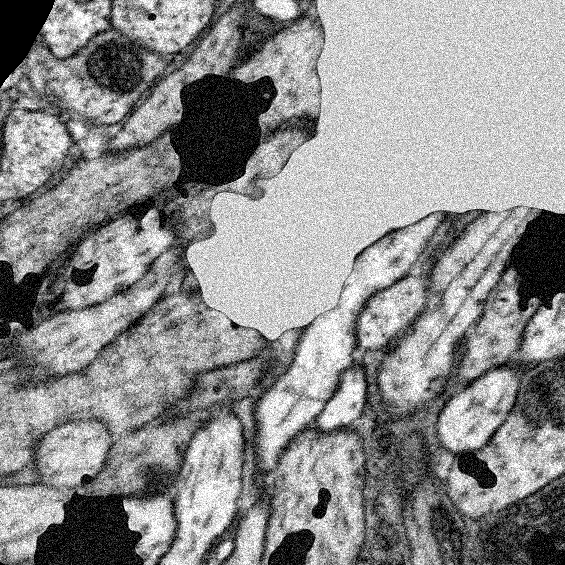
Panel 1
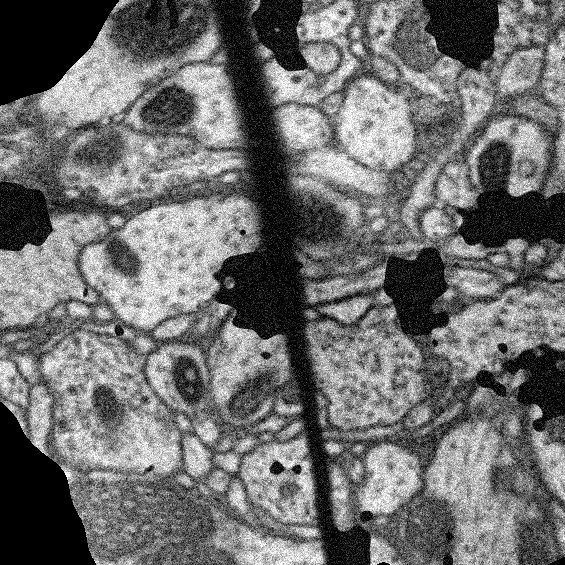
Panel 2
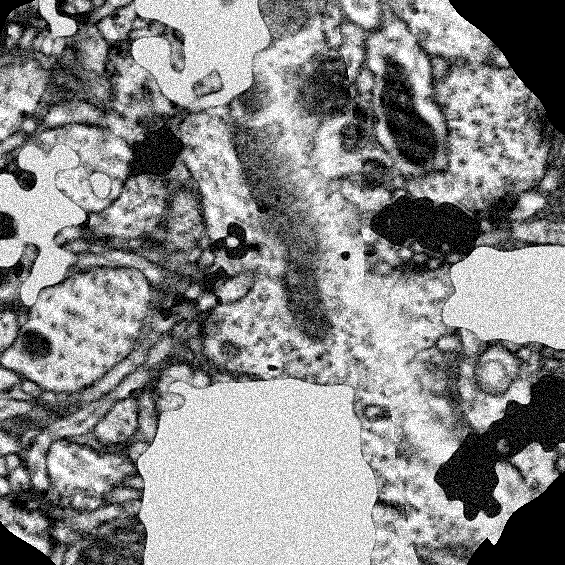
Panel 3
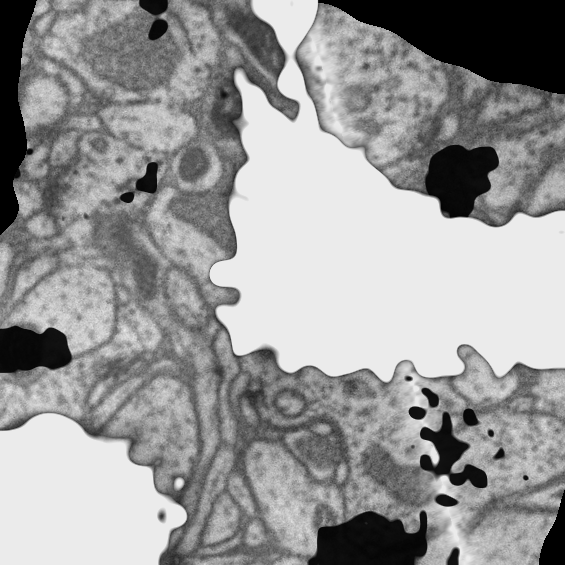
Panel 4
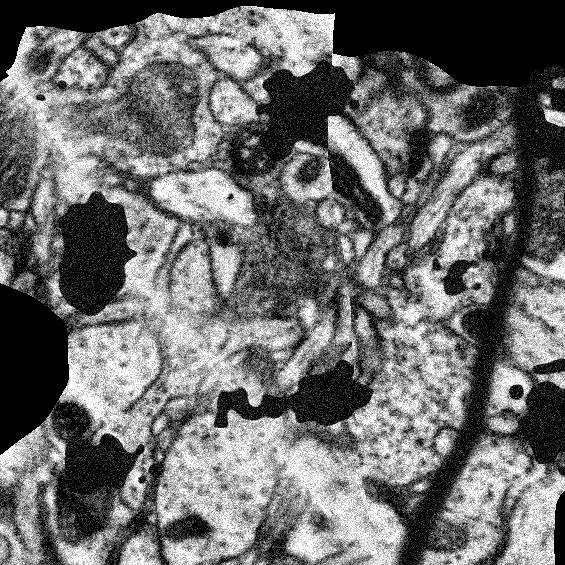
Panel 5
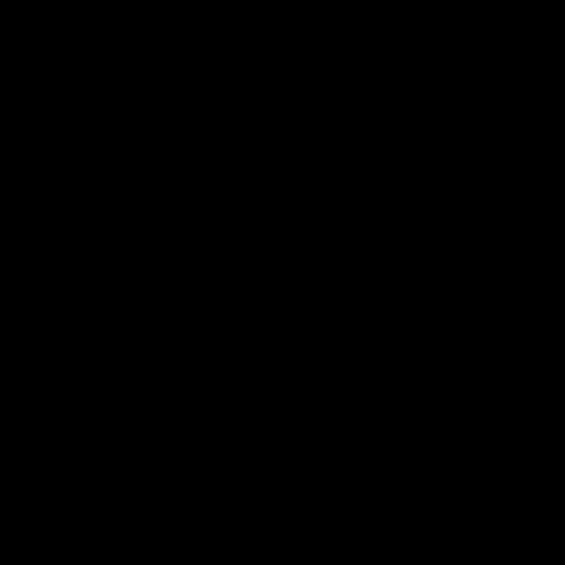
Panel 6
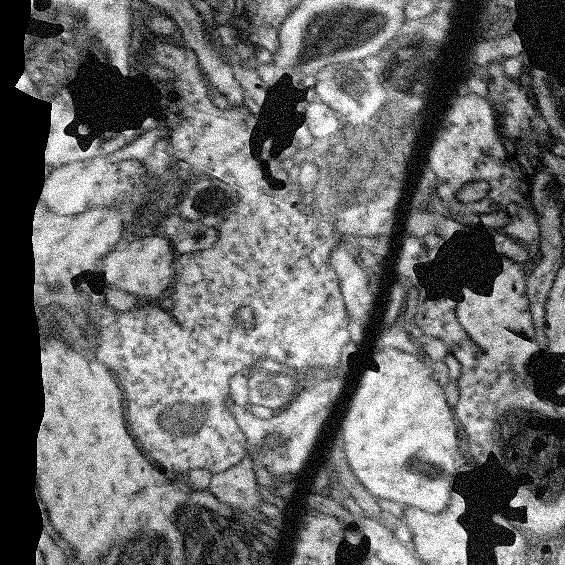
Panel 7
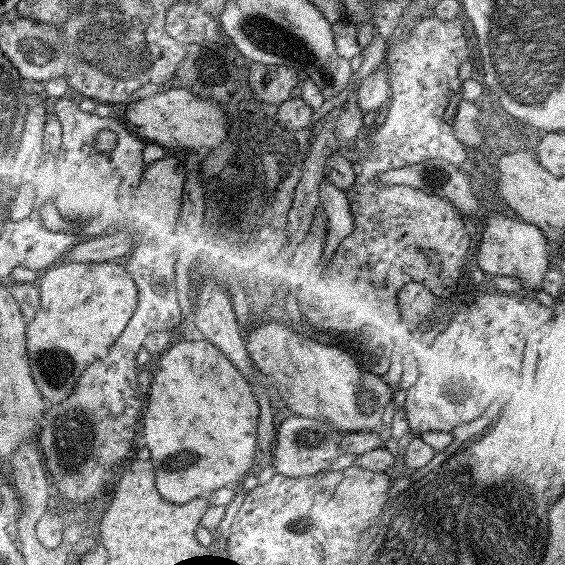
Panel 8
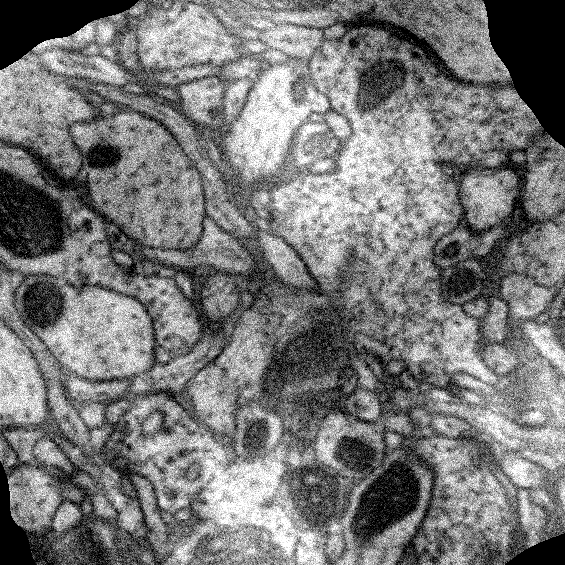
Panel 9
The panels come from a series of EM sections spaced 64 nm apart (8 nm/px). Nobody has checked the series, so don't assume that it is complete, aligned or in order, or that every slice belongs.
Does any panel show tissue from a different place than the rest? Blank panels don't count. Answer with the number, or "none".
1

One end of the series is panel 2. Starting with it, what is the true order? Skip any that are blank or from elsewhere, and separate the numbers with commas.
2, 8, 5, 7, 9, 3, 4

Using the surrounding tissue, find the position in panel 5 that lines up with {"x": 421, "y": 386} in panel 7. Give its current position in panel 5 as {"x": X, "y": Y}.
{"x": 188, "y": 446}

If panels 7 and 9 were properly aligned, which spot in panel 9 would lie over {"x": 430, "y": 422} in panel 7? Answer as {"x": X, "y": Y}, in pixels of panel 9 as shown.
{"x": 122, "y": 198}

